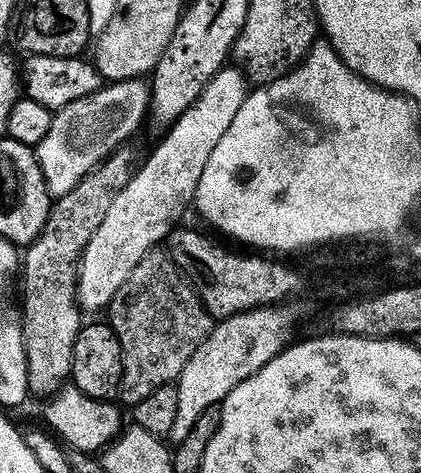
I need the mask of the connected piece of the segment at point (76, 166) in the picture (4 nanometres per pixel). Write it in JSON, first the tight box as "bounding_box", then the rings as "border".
{"bounding_box":[37,72,155,190],"border":[[[142,72],[124,80],[103,82],[97,92],[70,99],[59,109],[50,113],[49,126],[37,147],[53,189],[68,190],[78,186],[82,181],[87,181],[88,177],[100,173],[107,164],[118,163],[121,156],[126,157],[134,149],[153,114],[155,105],[154,95],[149,94],[149,80],[147,84],[147,79],[149,79],[148,73]]]}

